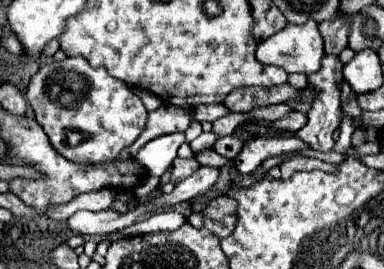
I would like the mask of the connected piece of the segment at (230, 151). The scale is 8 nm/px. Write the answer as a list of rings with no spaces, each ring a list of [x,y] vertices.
[[[234,134],[219,138],[214,144],[213,149],[220,155],[234,160],[241,151],[241,139]]]

